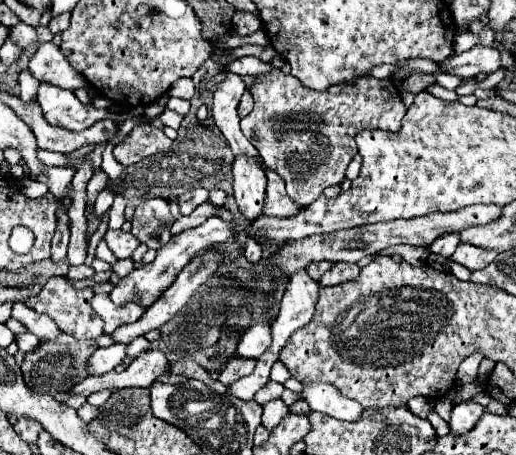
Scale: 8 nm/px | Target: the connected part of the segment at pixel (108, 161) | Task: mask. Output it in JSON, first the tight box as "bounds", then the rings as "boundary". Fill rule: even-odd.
{"bounds":[101,123,124,180],"boundary":[[[122,123],[119,126],[119,130],[114,134],[112,140],[110,140],[106,145],[102,154],[101,168],[108,174],[109,178],[112,180],[119,178],[124,170],[124,167],[119,164],[119,162],[117,162],[113,156],[113,148],[115,147],[114,139],[119,136],[121,125]]]}

